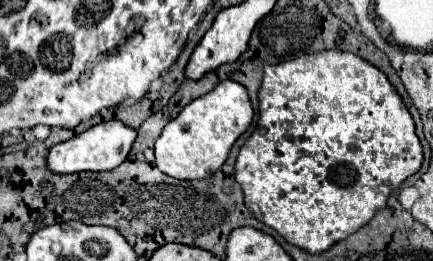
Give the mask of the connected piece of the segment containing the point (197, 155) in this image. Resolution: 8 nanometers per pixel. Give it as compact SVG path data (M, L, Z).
M234 80L220 82L212 92L190 102L174 120L166 124L156 140L156 166L178 180L196 180L214 174L228 158L232 144L250 126L254 110L248 92Z

